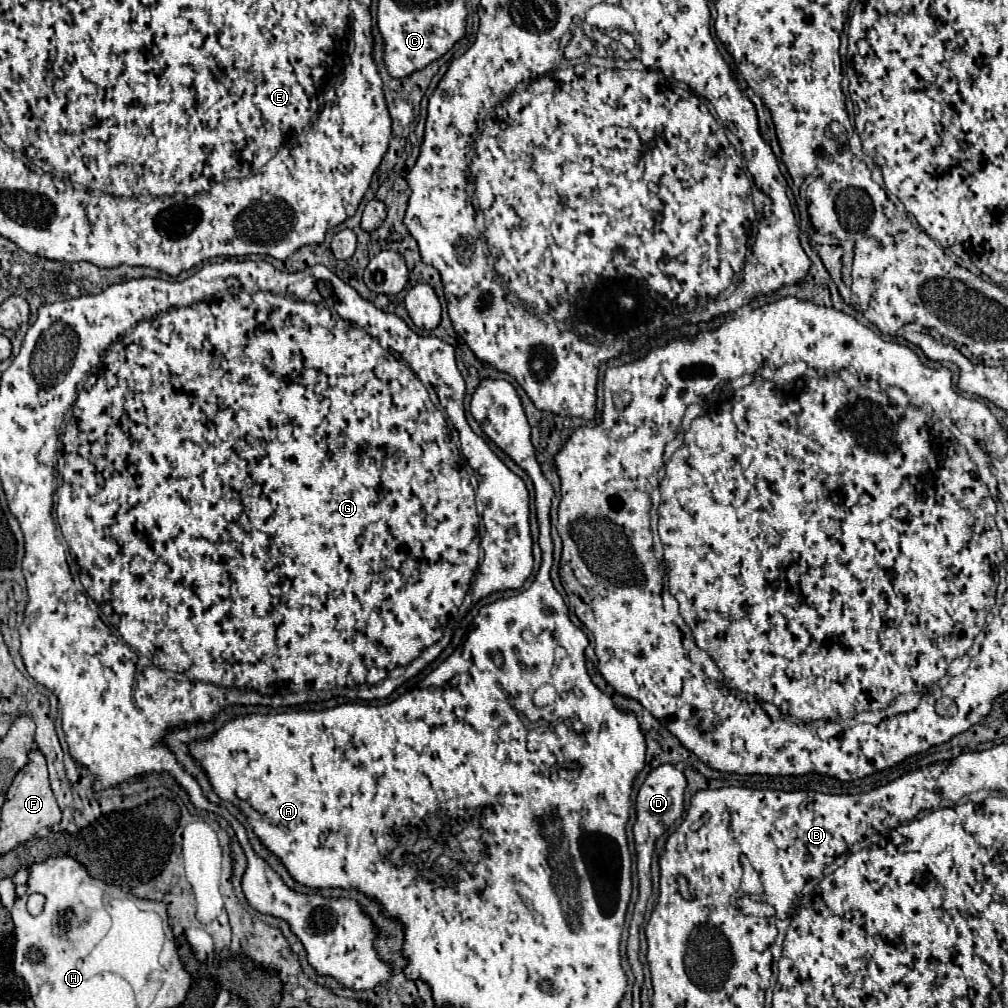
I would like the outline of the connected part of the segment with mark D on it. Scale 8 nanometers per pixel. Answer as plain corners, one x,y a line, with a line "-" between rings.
660,765
656,769
652,769
646,777
646,781
642,783
638,797
636,797
636,813
638,819
634,823
634,841
636,841
636,855
638,855
638,881
640,881
640,897
636,901
636,909
630,921
630,937
628,937
628,961
632,963
632,973
634,973
634,993
638,993
638,989
642,987
642,965
638,961
638,929
642,925
644,919
644,911
646,911
646,901
652,893
652,881
650,881
650,863
652,863
652,851
654,851
654,843
656,839
668,829
668,825
672,825
684,811
684,789
686,789
686,777
680,769
676,769
674,765

